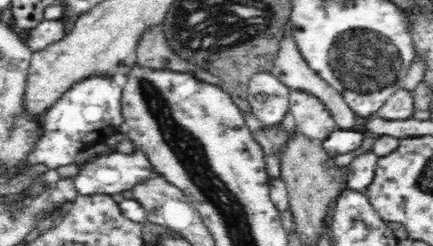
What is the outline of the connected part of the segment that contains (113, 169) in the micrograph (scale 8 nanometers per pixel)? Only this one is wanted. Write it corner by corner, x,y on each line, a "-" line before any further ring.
113,148
113,152
98,155
96,159
83,165
73,179
79,195
105,194
113,196
124,190
131,190
135,184
151,178
152,175
155,175
153,165
146,154
141,152
141,149
137,148
131,154
124,154

